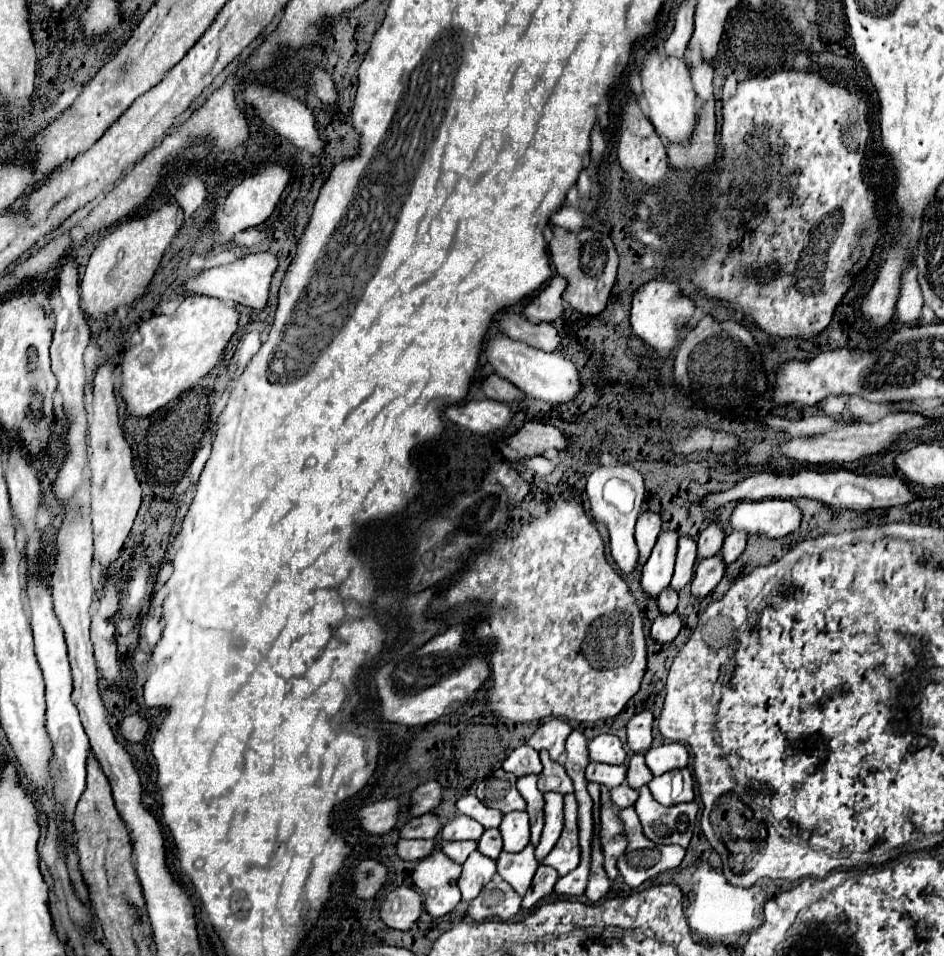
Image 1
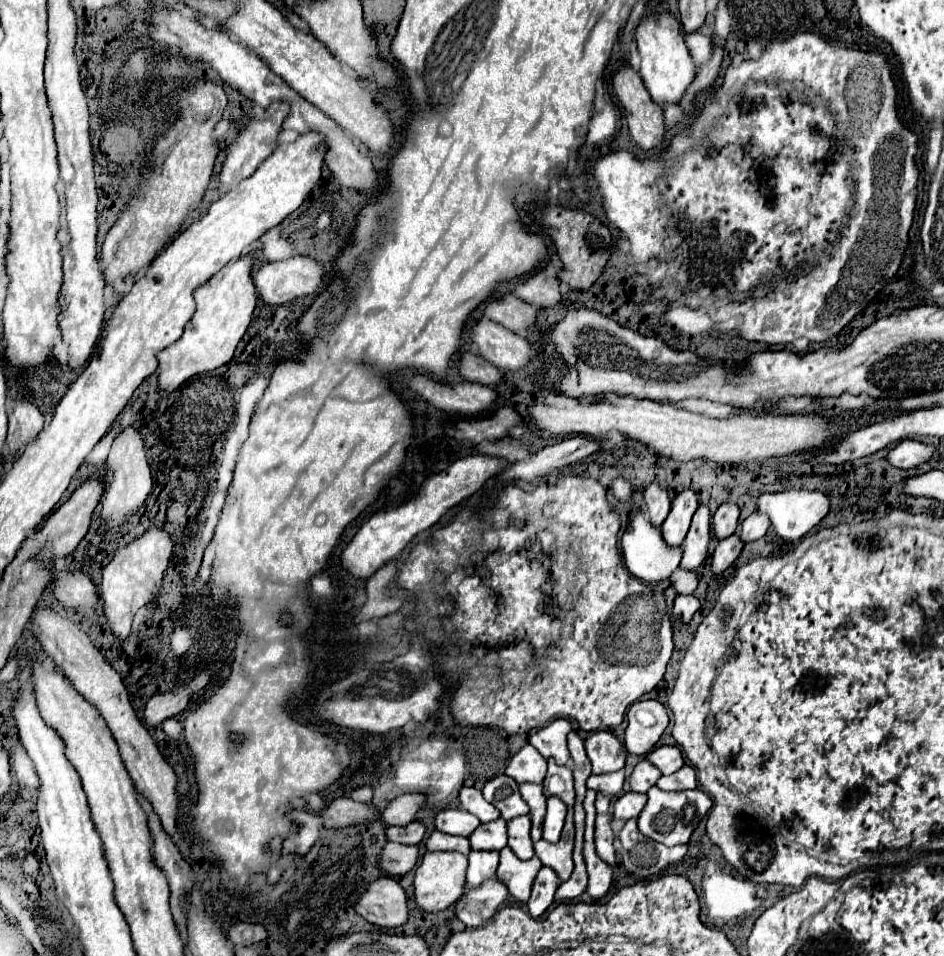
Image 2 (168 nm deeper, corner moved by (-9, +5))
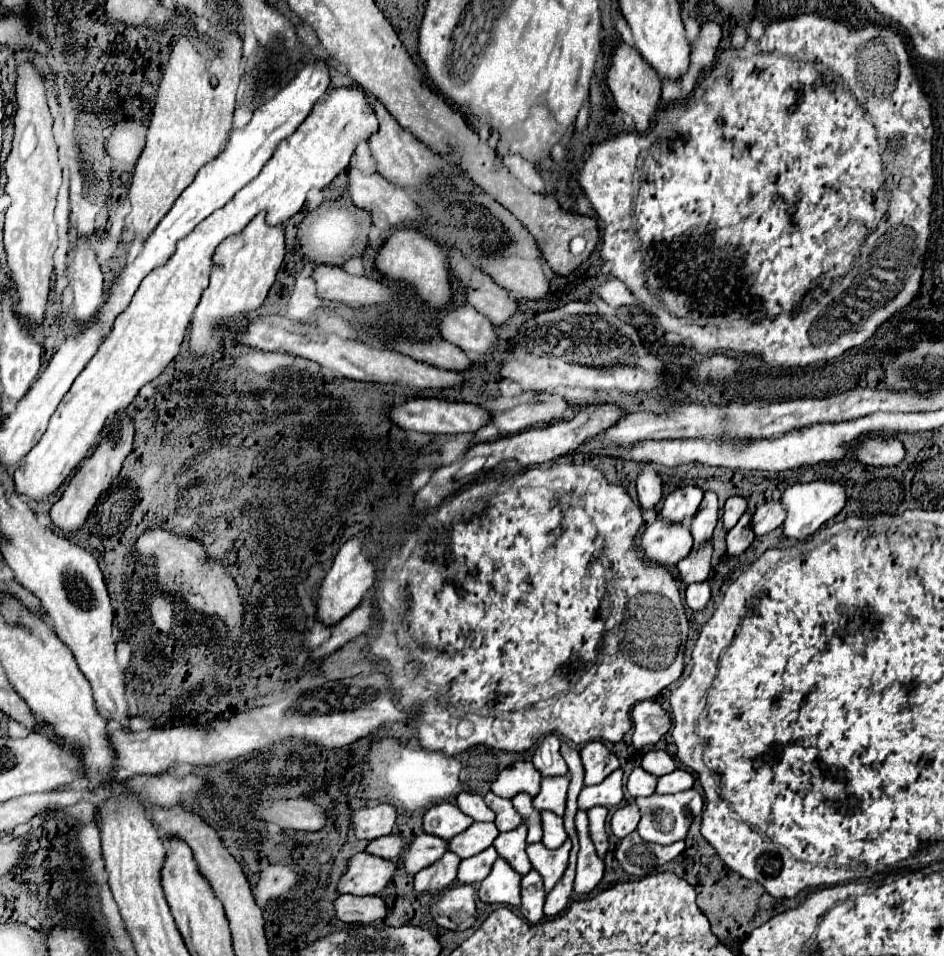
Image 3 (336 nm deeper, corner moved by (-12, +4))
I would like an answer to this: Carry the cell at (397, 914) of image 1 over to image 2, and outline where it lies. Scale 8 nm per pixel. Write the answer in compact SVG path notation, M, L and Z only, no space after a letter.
M378 878L360 892L352 908L358 916L376 926L396 928L408 920L406 902L408 896L396 880Z

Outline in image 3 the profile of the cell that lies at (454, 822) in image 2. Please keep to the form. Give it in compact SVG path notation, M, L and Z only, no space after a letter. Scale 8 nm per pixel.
M439 803L431 807L423 817L423 829L443 839L453 839L455 835L467 831L473 823L475 821L453 803Z

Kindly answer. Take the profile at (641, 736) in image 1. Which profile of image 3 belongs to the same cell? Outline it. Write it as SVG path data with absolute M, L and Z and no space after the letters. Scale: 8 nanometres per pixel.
M643 701L633 707L633 737L631 743L635 749L647 749L655 745L671 727L667 711L655 701Z

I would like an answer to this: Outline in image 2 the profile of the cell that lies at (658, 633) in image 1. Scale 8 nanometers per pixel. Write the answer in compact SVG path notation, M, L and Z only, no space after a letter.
M678 594L676 600L674 600L674 614L678 614L684 622L688 622L698 608L700 608L700 602L694 594L690 594L690 596L688 594L686 596Z

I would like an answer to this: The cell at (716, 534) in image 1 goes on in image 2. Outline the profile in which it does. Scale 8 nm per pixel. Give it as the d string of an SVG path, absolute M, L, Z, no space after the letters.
M726 502L722 504L714 516L712 516L712 524L714 524L714 534L718 540L728 538L730 534L736 532L738 528L738 516L740 516L740 508L734 502Z

